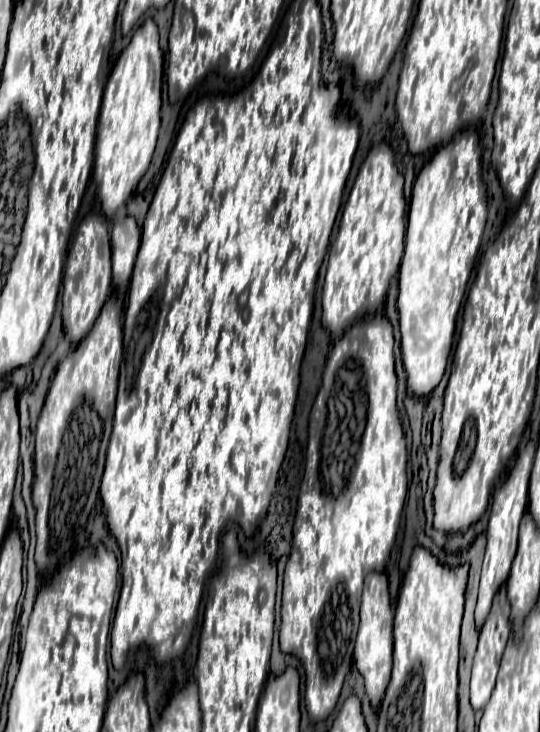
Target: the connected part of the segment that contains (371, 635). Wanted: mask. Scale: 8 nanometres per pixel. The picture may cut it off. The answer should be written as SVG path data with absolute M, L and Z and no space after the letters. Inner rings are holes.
M372 572L364 582L364 594L362 594L362 608L360 608L360 630L356 638L354 648L354 664L358 672L364 678L366 696L370 698L370 704L374 708L380 706L386 686L390 682L392 672L392 624L394 624L394 612L390 606L390 594L388 594L388 578L382 572Z

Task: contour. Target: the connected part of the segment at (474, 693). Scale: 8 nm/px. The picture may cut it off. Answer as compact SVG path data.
M502 586L498 590L498 594L494 596L494 604L492 604L492 612L486 618L486 624L480 630L480 642L478 642L478 652L474 658L474 666L472 666L472 682L470 682L470 702L474 710L480 710L486 706L486 702L492 696L494 684L496 684L496 674L498 674L498 666L500 666L500 658L502 652L506 648L506 642L510 638L510 604L506 598L506 588Z

